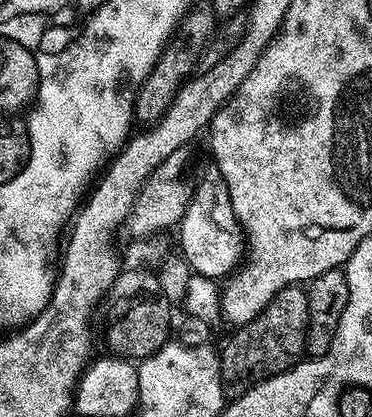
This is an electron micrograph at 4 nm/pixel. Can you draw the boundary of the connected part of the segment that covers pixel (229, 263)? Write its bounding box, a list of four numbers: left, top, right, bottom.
[177,164,245,279]

